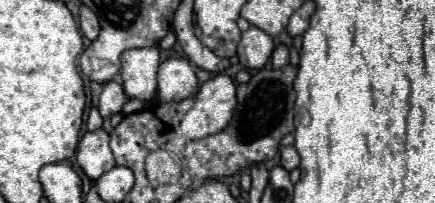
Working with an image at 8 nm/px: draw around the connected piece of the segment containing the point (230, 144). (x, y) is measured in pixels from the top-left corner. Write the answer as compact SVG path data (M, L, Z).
M285 65L281 69L265 67L251 77L249 83L237 87L237 107L229 125L207 139L191 141L183 149L191 177L199 179L217 179L239 173L251 163L261 163L273 159L279 151L279 141L283 135L293 133L293 105L295 91L293 81L297 67Z

